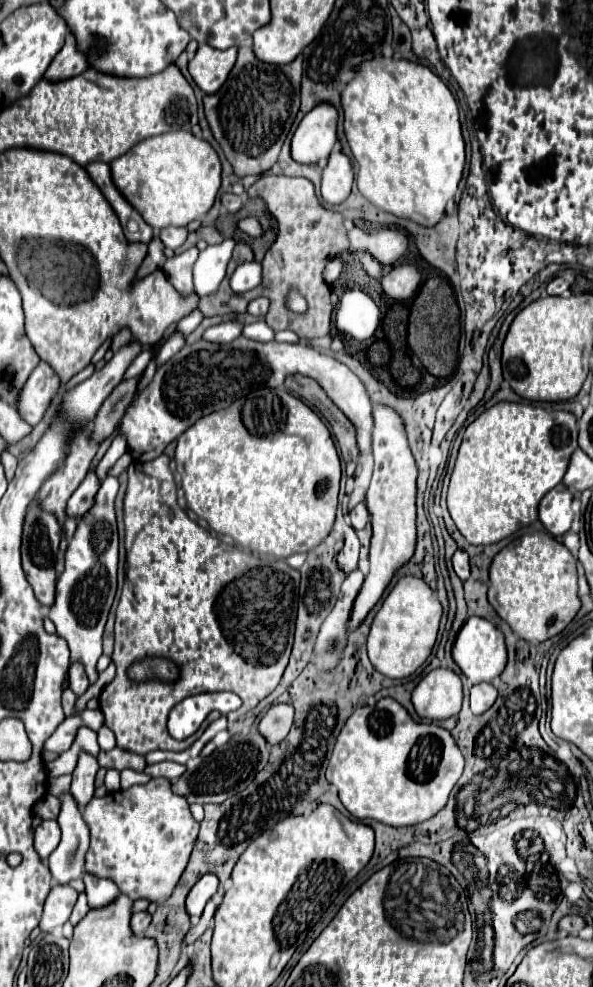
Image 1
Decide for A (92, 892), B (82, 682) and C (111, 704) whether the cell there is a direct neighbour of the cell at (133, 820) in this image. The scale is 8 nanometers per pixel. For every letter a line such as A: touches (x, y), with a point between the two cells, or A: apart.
A: touches (104, 877)
B: apart
C: apart

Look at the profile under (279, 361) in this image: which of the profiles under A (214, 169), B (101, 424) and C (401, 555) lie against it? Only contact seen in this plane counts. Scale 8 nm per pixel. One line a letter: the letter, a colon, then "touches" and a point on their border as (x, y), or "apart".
A: apart
B: touches (127, 407)
C: touches (371, 413)

